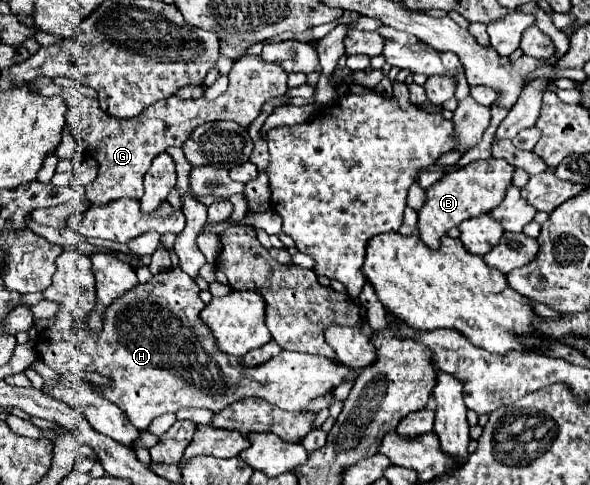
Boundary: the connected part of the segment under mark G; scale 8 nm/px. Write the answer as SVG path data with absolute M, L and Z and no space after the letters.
M249 56L233 64L229 88L215 100L181 100L171 96L167 100L154 102L151 108L145 108L131 120L115 120L113 116L107 116L95 98L87 98L73 88L61 88L47 76L35 78L31 82L31 90L41 96L63 96L67 104L67 126L75 142L91 150L91 157L99 166L98 176L85 187L86 198L93 206L105 206L119 198L139 200L143 196L143 176L153 158L165 152L169 146L183 146L197 126L215 120L233 120L247 128L259 116L261 106L269 98L283 96L287 92L287 74L273 62L265 64L259 56Z

